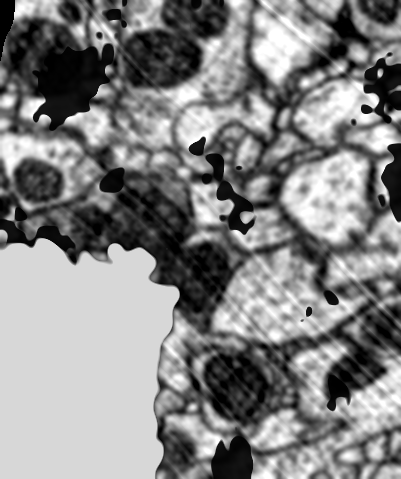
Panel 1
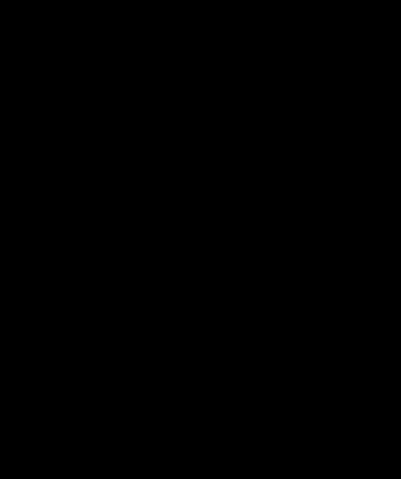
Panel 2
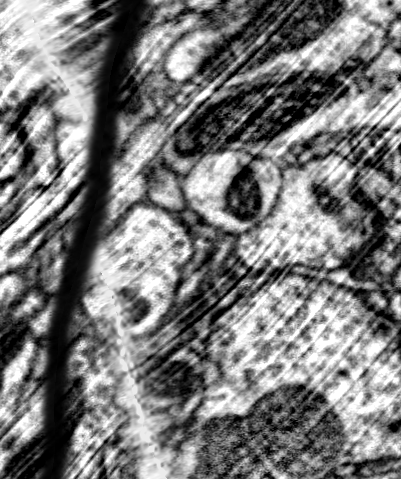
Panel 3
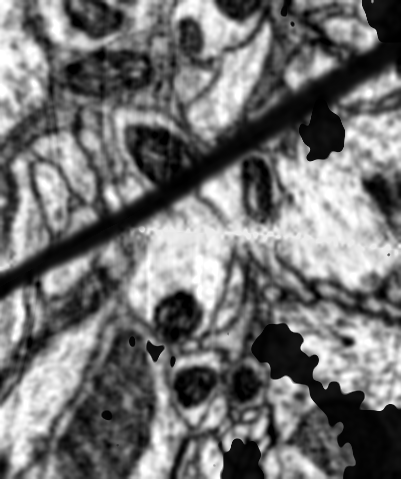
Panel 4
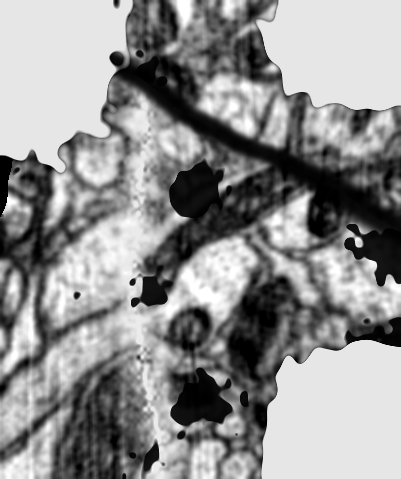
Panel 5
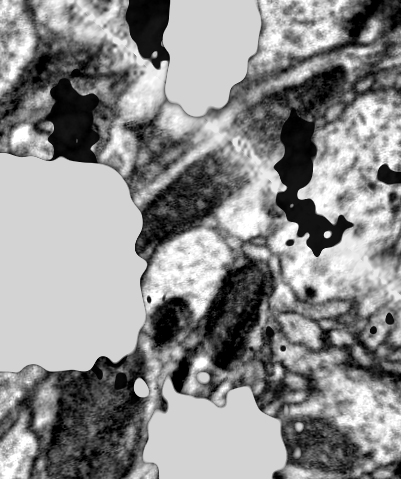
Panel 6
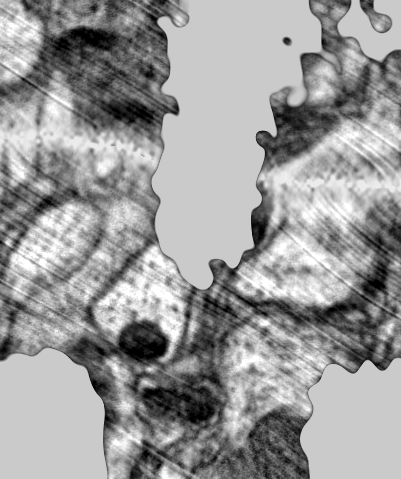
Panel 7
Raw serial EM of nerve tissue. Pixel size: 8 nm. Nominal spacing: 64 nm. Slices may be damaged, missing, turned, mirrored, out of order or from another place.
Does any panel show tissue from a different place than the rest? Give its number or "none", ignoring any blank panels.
1

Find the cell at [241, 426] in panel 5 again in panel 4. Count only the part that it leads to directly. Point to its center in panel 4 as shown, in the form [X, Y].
[219, 409]

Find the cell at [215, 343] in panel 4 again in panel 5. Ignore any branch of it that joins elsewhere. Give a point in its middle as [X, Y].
[264, 320]

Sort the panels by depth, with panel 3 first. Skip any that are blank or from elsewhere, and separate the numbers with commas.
3, 7, 4, 5, 6

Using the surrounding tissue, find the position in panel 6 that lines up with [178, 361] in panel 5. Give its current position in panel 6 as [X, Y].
[164, 355]

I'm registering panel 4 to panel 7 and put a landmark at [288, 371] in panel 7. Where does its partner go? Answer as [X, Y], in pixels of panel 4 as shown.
[351, 355]

